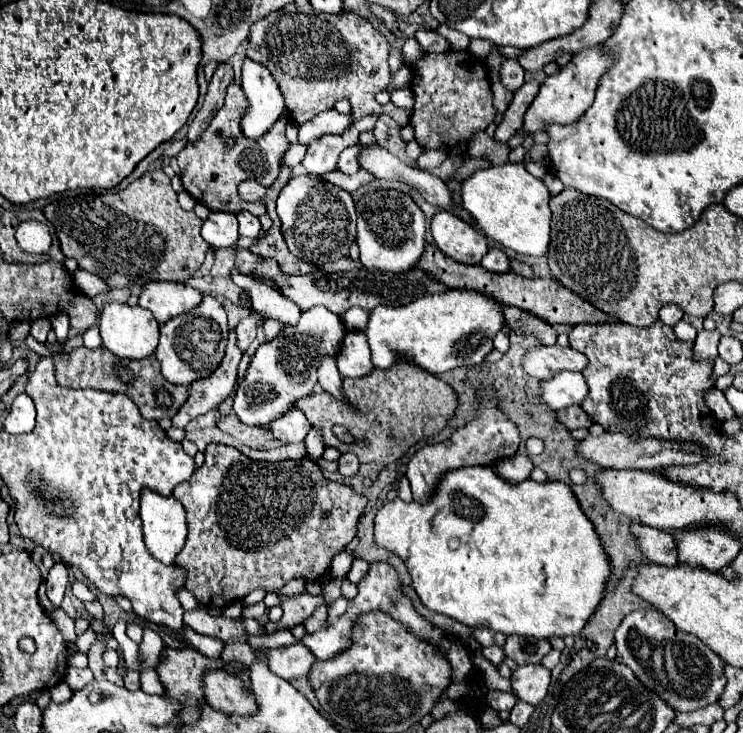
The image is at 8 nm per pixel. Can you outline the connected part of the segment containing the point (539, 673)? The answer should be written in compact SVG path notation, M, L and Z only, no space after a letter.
M528 664L528 666L518 666L512 676L512 692L516 692L518 700L524 700L532 706L538 706L550 686L550 670L544 668L542 664Z

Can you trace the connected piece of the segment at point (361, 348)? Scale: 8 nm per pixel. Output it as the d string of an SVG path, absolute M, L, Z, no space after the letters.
M348 332L336 354L338 370L344 378L360 378L374 370L370 360L370 346L364 332Z

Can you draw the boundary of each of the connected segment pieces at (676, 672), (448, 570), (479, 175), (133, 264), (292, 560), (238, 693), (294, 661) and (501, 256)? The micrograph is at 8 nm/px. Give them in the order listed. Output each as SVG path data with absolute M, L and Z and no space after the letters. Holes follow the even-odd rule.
M646 608L628 614L616 630L616 660L632 668L636 678L664 698L674 710L690 712L714 704L724 686L724 662L700 638L676 630L658 610Z
M466 466L460 470L450 470L440 480L440 486L436 486L436 494L432 494L432 502L426 502L426 504L420 504L416 500L402 502L400 498L386 502L374 518L374 538L376 538L378 546L396 554L406 564L406 568L410 570L410 576L412 576L412 588L416 590L416 594L420 596L420 600L424 602L426 608L430 608L434 612L442 612L470 628L486 626L490 630L502 632L506 636L518 634L518 636L532 636L532 638L552 638L552 636L564 638L570 634L578 634L584 628L584 624L588 622L588 618L592 616L592 612L596 610L596 606L600 604L600 600L604 596L604 584L610 576L608 556L600 544L600 538L596 536L592 522L582 514L580 504L578 504L574 492L570 490L570 486L566 486L564 482L538 484L534 480L510 484L510 482L502 480L488 466Z
M502 164L502 166L490 166L486 170L476 170L470 174L468 180L462 182L462 192L460 192L460 206L472 216L474 224L496 244L510 248L518 254L526 256L542 256L548 250L550 244L550 192L544 186L542 180L534 178L524 164Z
M164 170L144 174L128 184L120 192L108 192L98 188L78 188L60 194L44 208L44 216L54 224L60 240L60 250L66 258L74 258L80 270L88 270L104 278L112 288L144 286L152 280L186 282L204 262L208 250L212 250L200 236L202 220L194 212L186 212L178 204L178 194L172 188Z
M210 444L206 450L204 450L204 464L200 468L194 470L192 478L182 482L180 486L174 488L172 496L176 500L180 500L186 508L186 520L188 520L188 538L186 538L186 546L180 550L180 554L176 556L174 564L178 564L180 568L186 570L186 590L192 592L196 596L196 600L204 606L204 608L210 608L210 606L216 606L216 608L224 608L224 604L232 604L236 600L242 600L246 594L250 594L252 590L256 588L264 588L266 592L276 592L280 590L288 580L292 578L298 578L298 576L304 576L308 582L314 582L314 580L322 580L326 570L330 568L330 562L332 558L344 550L344 546L348 542L354 540L356 536L356 526L358 526L358 520L362 516L362 510L366 506L366 498L364 496L358 496L352 488L344 486L344 484L338 484L338 482L328 482L324 478L324 474L320 472L318 464L312 462L312 460L284 460L284 462L256 462L256 460L250 460L246 458L242 452L238 452L236 448L232 446L224 446L224 444ZM328 510L330 512L330 518L322 518L322 512Z
M222 668L204 672L204 696L210 706L226 714L254 714L256 702L238 676Z
M302 642L268 650L268 668L284 680L306 676L314 662L316 658L308 648L302 646Z
M492 246L492 248L486 252L486 256L482 258L480 264L482 264L486 270L490 270L490 272L508 272L508 270L510 270L508 256L506 256L504 250L498 248L498 246Z

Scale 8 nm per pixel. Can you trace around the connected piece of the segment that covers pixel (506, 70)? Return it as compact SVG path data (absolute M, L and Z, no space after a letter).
M502 60L500 64L500 82L504 84L506 90L514 92L520 88L520 84L524 84L524 70L516 60Z

